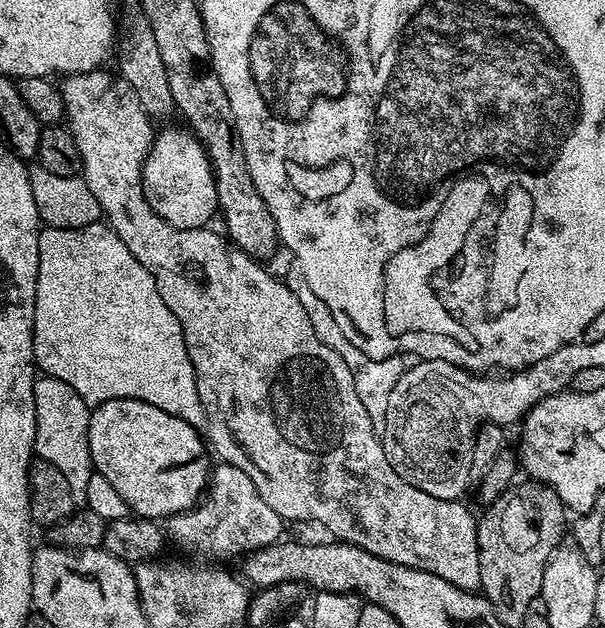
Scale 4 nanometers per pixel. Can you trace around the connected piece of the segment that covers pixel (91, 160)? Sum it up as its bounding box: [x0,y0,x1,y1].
[59,70,480,592]

